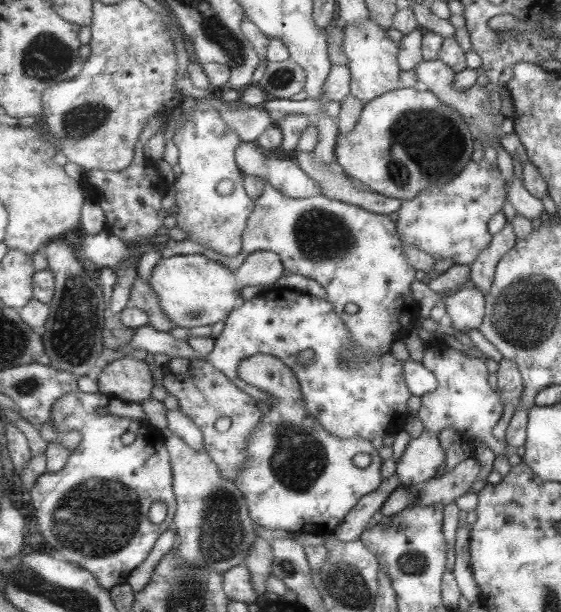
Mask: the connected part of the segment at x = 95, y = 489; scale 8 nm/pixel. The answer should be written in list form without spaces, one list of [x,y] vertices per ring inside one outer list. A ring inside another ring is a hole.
[[[81,390],[69,393],[55,404],[53,420],[56,428],[61,433],[81,432],[83,442],[76,448],[63,470],[43,473],[31,490],[40,529],[46,540],[62,552],[63,559],[94,572],[101,584],[109,590],[127,583],[133,570],[137,570],[151,556],[155,544],[165,534],[165,530],[174,527],[179,510],[175,467],[164,432],[152,426],[147,420],[141,422],[113,412],[108,414],[99,412],[99,408],[110,407],[111,403],[112,397],[101,392],[93,394]],[[127,433],[136,435],[136,440],[131,445],[123,442],[123,436]],[[159,500],[168,506],[167,518],[160,524],[151,523],[149,512],[153,504]]]

